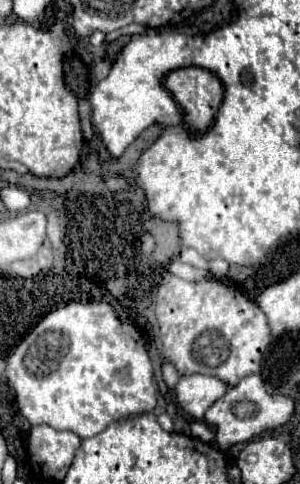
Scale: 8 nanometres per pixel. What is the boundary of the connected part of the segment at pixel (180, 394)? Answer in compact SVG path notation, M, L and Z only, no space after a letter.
M183 375L179 377L179 383L175 387L177 403L181 409L193 417L193 419L203 419L203 413L229 389L227 383L223 383L217 377L209 375Z

